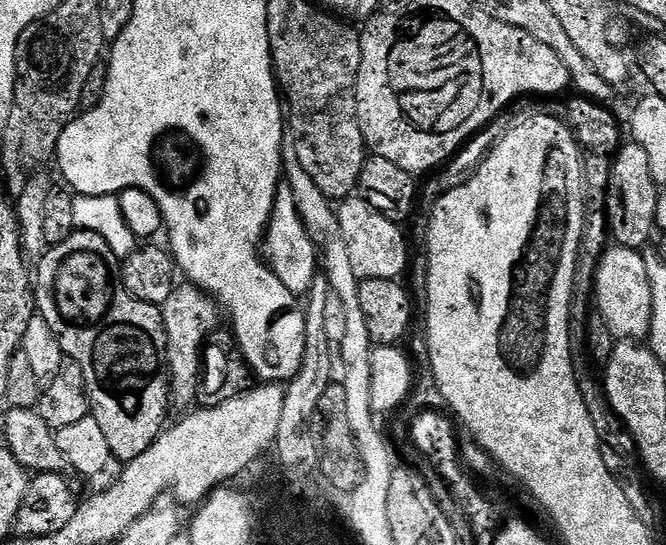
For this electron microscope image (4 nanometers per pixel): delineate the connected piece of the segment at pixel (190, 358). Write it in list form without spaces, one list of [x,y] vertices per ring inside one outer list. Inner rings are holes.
[[[191,282],[176,286],[170,298],[163,304],[162,311],[164,329],[168,335],[170,400],[175,407],[177,404],[183,410],[188,410],[197,403],[195,400],[198,400],[198,393],[202,388],[202,349],[208,337],[221,327],[222,312],[213,297]]]

